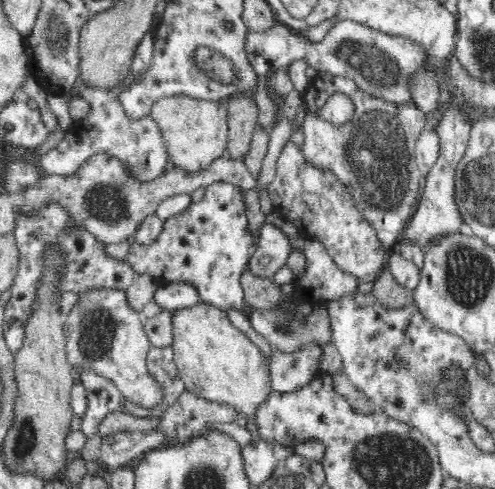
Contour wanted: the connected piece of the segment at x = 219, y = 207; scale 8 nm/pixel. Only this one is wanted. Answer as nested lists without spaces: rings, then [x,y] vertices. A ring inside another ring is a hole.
[[[210,184],[205,188],[202,200],[191,202],[190,207],[163,222],[162,233],[150,245],[141,245],[131,241],[130,253],[125,260],[137,274],[148,273],[168,282],[188,282],[196,286],[198,298],[205,304],[219,307],[221,310],[247,310],[245,293],[241,286],[241,273],[256,247],[257,236],[248,230],[245,212],[244,189],[234,184]]]

